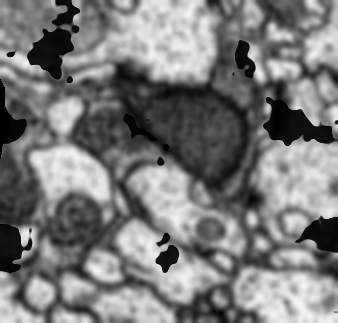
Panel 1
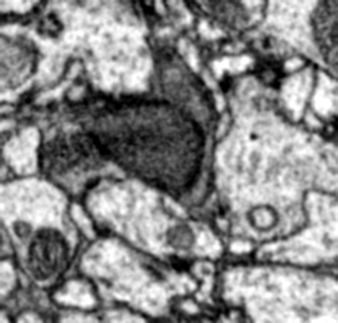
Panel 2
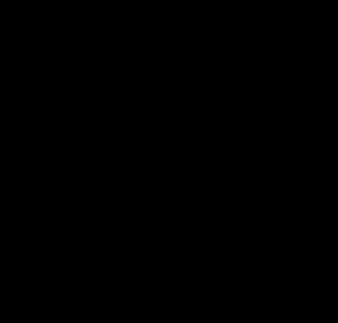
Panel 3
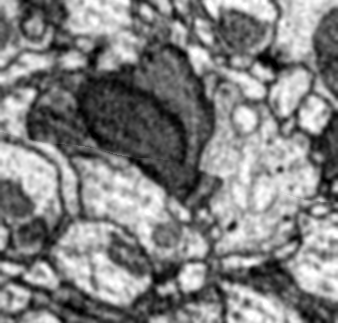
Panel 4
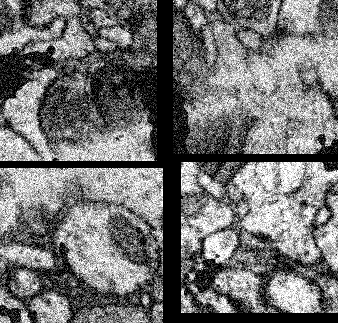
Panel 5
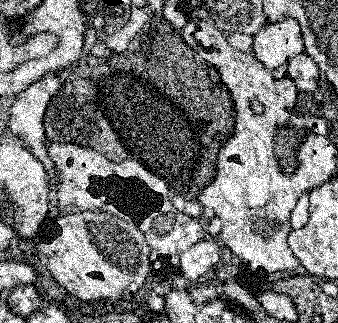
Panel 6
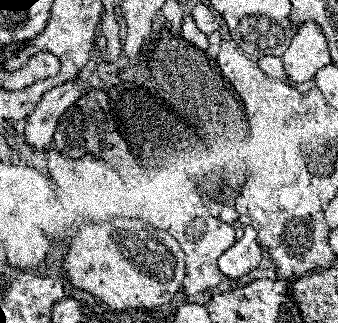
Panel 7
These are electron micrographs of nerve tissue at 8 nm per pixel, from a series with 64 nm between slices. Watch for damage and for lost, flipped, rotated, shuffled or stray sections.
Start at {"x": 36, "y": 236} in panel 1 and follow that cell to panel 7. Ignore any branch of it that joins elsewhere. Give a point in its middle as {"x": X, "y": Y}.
{"x": 25, "y": 247}

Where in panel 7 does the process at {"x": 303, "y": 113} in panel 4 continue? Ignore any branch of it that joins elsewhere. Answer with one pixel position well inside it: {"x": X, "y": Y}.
{"x": 332, "y": 82}

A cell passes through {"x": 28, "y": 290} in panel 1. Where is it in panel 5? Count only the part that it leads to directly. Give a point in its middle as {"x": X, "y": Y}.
{"x": 23, "y": 284}

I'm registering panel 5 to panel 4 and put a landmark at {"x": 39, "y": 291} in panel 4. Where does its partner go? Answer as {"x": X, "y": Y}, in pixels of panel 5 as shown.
{"x": 47, "y": 280}

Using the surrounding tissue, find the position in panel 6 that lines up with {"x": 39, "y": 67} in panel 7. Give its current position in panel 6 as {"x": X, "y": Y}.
{"x": 34, "y": 42}

